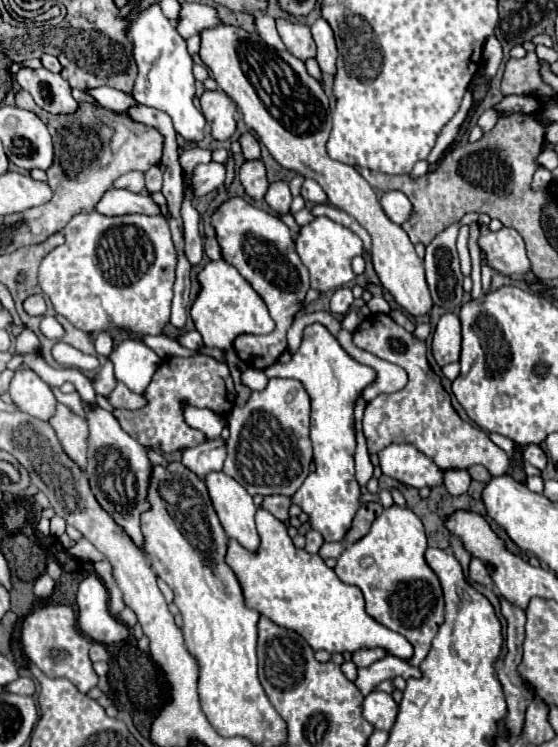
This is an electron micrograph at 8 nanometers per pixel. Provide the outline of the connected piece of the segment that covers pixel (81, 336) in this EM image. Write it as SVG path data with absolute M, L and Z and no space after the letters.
M52 309L48 311L50 315L54 315L60 323L62 323L62 327L64 327L64 337L62 337L62 341L64 343L68 343L68 345L72 345L72 347L76 347L78 351L82 351L82 353L90 353L90 355L96 355L96 349L94 349L94 343L90 341L90 337L88 337L88 333L84 333L84 331L80 331L80 329L76 329L70 321L66 321L62 315L58 317Z

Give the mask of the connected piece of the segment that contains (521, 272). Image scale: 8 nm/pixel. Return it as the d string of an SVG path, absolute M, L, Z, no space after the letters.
M480 227L480 239L478 239L482 251L486 251L488 265L500 273L510 275L512 279L526 279L536 285L534 275L530 275L530 261L526 257L526 247L522 237L514 229L502 227L500 231L492 233L488 227Z

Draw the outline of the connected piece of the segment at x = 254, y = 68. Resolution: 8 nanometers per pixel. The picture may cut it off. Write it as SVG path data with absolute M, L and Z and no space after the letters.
M218 25L214 29L206 29L202 31L202 45L200 45L200 57L206 63L206 67L210 69L210 75L214 77L214 81L218 83L218 87L240 107L246 125L258 135L258 139L266 145L266 149L270 151L270 155L284 167L290 169L302 177L310 177L314 181L320 183L320 187L326 191L328 201L346 211L348 215L352 215L372 237L372 263L374 269L382 281L382 285L392 293L392 297L396 299L398 305L402 305L410 315L418 317L418 315L426 315L432 309L432 299L430 299L430 291L428 291L428 283L424 277L424 265L422 259L416 255L412 241L408 239L408 233L392 223L388 219L388 215L384 213L384 209L378 203L378 197L374 193L374 189L368 185L368 181L356 171L356 167L340 163L340 161L332 161L326 155L326 141L330 135L330 109L328 109L328 97L322 89L322 85L312 79L304 67L304 63L300 59L294 59L294 55L280 53L272 55L272 51L262 43L262 39L256 33L246 33L240 27L232 27L232 25Z

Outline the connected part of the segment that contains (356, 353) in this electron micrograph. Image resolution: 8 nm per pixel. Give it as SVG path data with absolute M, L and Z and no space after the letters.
M341 329L337 340L353 359L359 363L370 365L377 373L375 383L363 391L362 397L366 403L372 401L380 393L394 393L406 386L408 376L402 367L398 367L394 363L388 363L388 361L384 361L384 359L380 359L380 357L356 347L352 337L352 333Z

